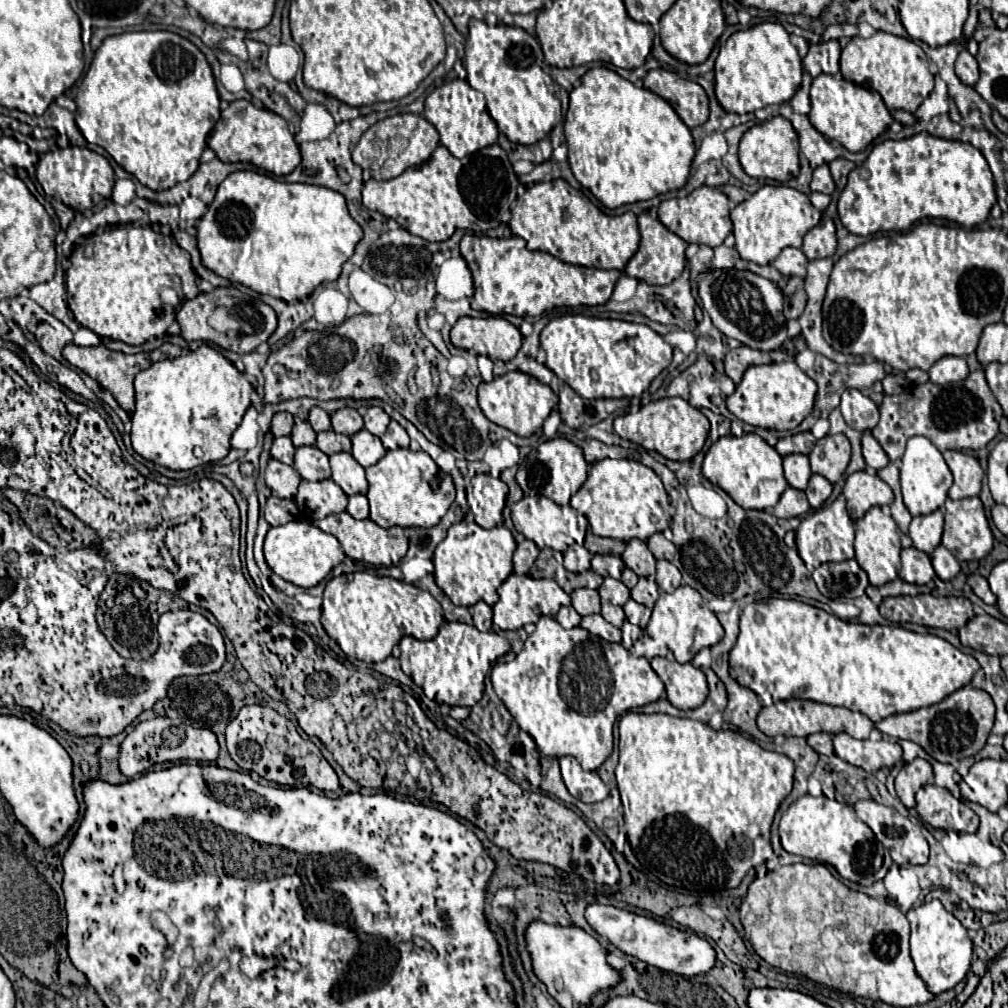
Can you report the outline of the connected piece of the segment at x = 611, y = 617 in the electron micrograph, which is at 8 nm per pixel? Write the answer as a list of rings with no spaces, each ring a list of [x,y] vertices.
[[[603,603],[603,605],[601,605],[601,615],[603,615],[609,623],[613,623],[615,627],[621,627],[623,621],[625,621],[623,609],[621,609],[621,607],[615,607],[615,605],[611,605],[611,603]]]

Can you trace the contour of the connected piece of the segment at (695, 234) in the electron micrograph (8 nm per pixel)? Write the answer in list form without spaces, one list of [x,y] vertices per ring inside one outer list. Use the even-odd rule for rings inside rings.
[[[699,187],[697,191],[693,191],[691,195],[683,197],[683,199],[667,199],[667,201],[663,201],[659,205],[659,221],[669,231],[673,231],[681,239],[685,239],[687,243],[717,247],[731,233],[729,211],[731,211],[731,203],[729,203],[729,199],[725,197],[725,193],[721,189]]]

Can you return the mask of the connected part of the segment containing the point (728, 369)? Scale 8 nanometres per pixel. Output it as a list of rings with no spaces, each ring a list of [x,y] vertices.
[[[741,345],[741,347],[731,349],[731,351],[727,353],[727,357],[725,357],[725,373],[727,373],[735,383],[739,383],[747,367],[751,367],[751,365],[763,365],[763,363],[771,363],[769,353]]]

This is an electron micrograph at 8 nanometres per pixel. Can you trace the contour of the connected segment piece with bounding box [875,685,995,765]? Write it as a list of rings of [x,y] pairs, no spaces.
[[[965,685],[937,705],[923,707],[923,709],[909,711],[909,713],[891,715],[891,717],[875,723],[875,727],[877,727],[877,731],[881,731],[887,737],[915,741],[927,751],[929,757],[933,757],[941,763],[955,765],[961,759],[971,757],[983,749],[983,745],[991,733],[993,721],[995,721],[995,705],[993,705],[991,695],[987,691]]]

